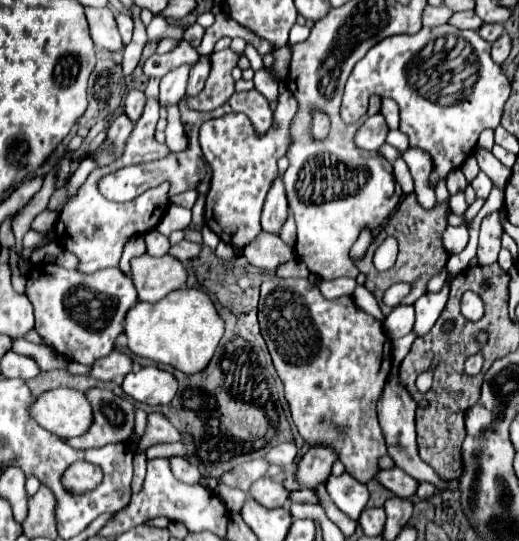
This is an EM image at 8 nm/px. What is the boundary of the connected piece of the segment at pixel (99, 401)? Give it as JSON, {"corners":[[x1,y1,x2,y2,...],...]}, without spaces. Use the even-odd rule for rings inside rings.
{"corners":[[88,388,84,394,92,406,94,420,86,434,66,442,78,450,100,448,108,442,128,442,134,428,134,404,102,388]]}

